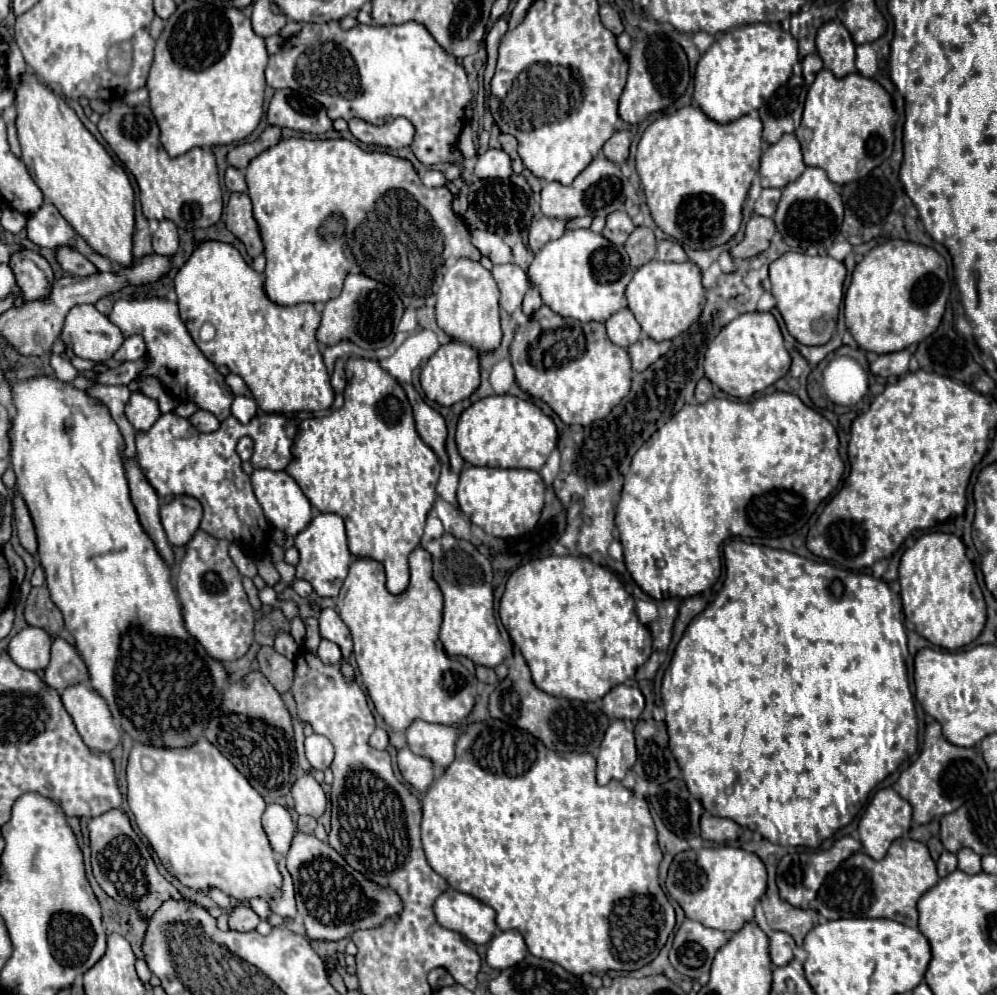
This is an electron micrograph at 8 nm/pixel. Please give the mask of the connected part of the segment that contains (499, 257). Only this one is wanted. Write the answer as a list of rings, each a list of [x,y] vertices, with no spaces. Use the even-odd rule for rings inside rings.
[[[473,230],[471,242],[479,248],[483,256],[489,256],[493,264],[507,264],[513,260],[511,248],[505,244],[505,240],[493,232],[487,230]]]

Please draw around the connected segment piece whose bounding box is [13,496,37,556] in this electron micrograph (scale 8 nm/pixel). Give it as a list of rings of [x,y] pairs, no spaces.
[[[21,496],[13,498],[13,506],[15,506],[15,522],[17,522],[17,534],[19,534],[19,542],[21,546],[29,552],[29,554],[37,554],[37,538],[35,538],[35,528],[29,516],[29,510],[23,502]]]

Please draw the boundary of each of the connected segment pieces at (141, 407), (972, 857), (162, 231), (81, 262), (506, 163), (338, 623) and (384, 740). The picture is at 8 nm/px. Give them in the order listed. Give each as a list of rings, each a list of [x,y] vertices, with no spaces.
[[[141,390],[131,392],[131,398],[125,404],[125,416],[135,426],[135,430],[149,430],[149,426],[153,426],[159,414],[161,412],[157,400],[145,396]]]
[[[961,848],[957,852],[959,858],[959,868],[967,874],[979,874],[981,872],[981,856],[977,856],[973,850],[969,848]]]
[[[161,220],[157,232],[153,234],[153,250],[159,256],[173,256],[179,248],[177,226],[171,220]]]
[[[57,250],[57,260],[59,260],[61,268],[71,272],[73,276],[91,276],[91,274],[97,274],[97,268],[93,266],[93,262],[87,260],[77,250]]]
[[[487,150],[479,156],[475,174],[479,178],[509,178],[513,174],[511,158],[503,150]]]
[[[333,608],[321,610],[319,630],[321,630],[323,638],[335,642],[341,648],[344,659],[350,659],[351,652],[353,652],[353,640],[351,640],[349,628],[345,626],[345,622],[339,618],[339,614]]]
[[[377,728],[373,734],[371,734],[371,746],[373,748],[377,748],[377,750],[385,750],[387,746],[389,746],[389,736],[387,736],[387,732],[383,730],[383,728]]]

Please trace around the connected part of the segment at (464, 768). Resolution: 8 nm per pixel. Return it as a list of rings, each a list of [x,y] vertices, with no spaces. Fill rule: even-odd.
[[[485,720],[485,722],[473,722],[461,732],[455,746],[455,760],[445,768],[445,772],[427,788],[427,792],[421,798],[421,840],[423,850],[427,854],[427,862],[431,868],[441,874],[453,890],[459,890],[463,894],[469,894],[485,904],[489,904],[497,912],[497,926],[501,930],[515,928],[523,934],[525,944],[529,952],[537,958],[545,958],[549,962],[557,962],[559,966],[565,966],[571,974],[601,974],[609,970],[617,972],[631,972],[639,970],[645,964],[649,964],[659,950],[665,946],[669,932],[675,926],[675,910],[669,904],[665,892],[659,886],[659,862],[661,862],[661,850],[657,844],[657,832],[655,824],[649,812],[649,806],[643,798],[637,798],[631,790],[627,790],[619,780],[611,780],[605,786],[599,786],[595,780],[595,758],[587,752],[553,752],[545,748],[545,744],[535,738],[533,734],[501,722],[501,720]],[[637,894],[637,904],[629,898]],[[619,906],[625,908],[625,914],[619,920],[619,928],[613,926],[613,910]]]

